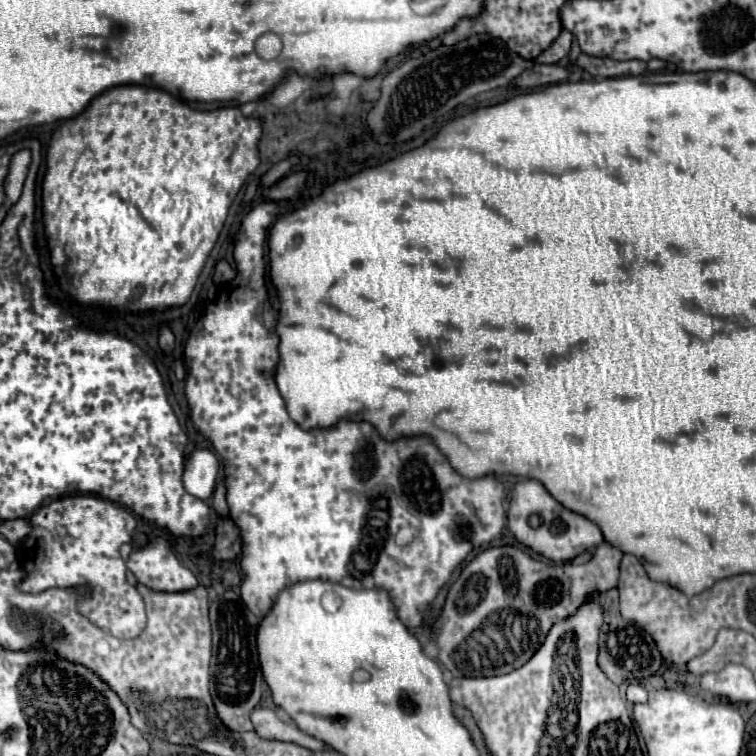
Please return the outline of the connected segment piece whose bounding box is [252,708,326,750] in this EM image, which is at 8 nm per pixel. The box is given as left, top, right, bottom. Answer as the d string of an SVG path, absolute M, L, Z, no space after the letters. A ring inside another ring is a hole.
M256 708L252 712L252 724L254 724L254 732L260 734L260 738L264 738L264 740L294 742L294 744L304 746L308 750L322 750L326 746L324 742L298 730L294 724L280 720L276 716L276 712L270 708Z

